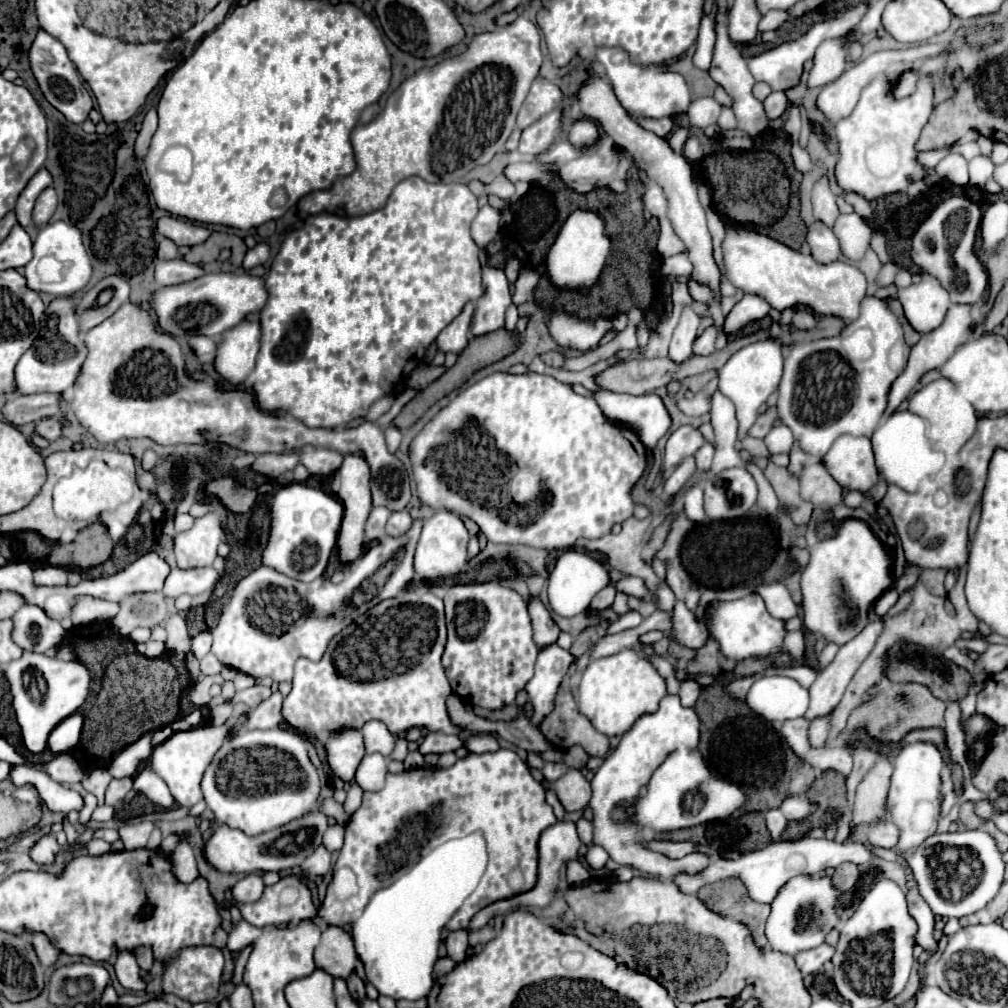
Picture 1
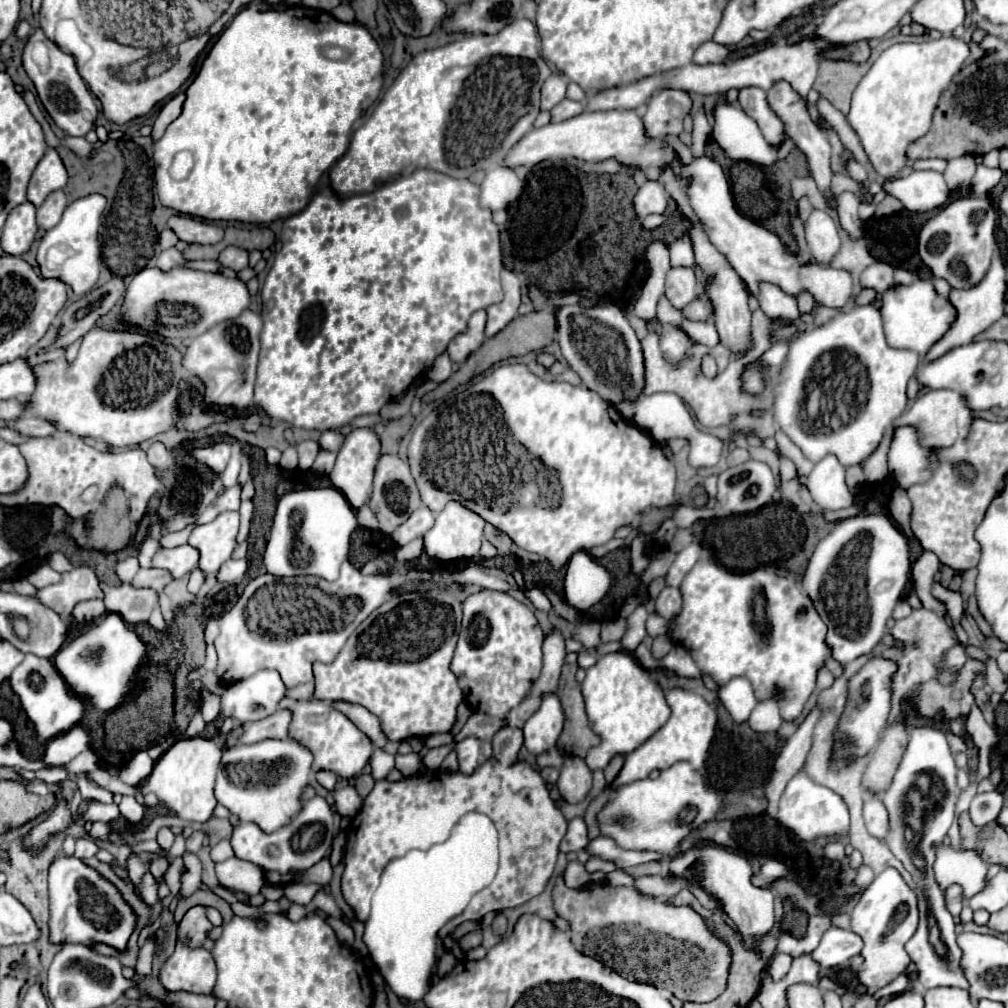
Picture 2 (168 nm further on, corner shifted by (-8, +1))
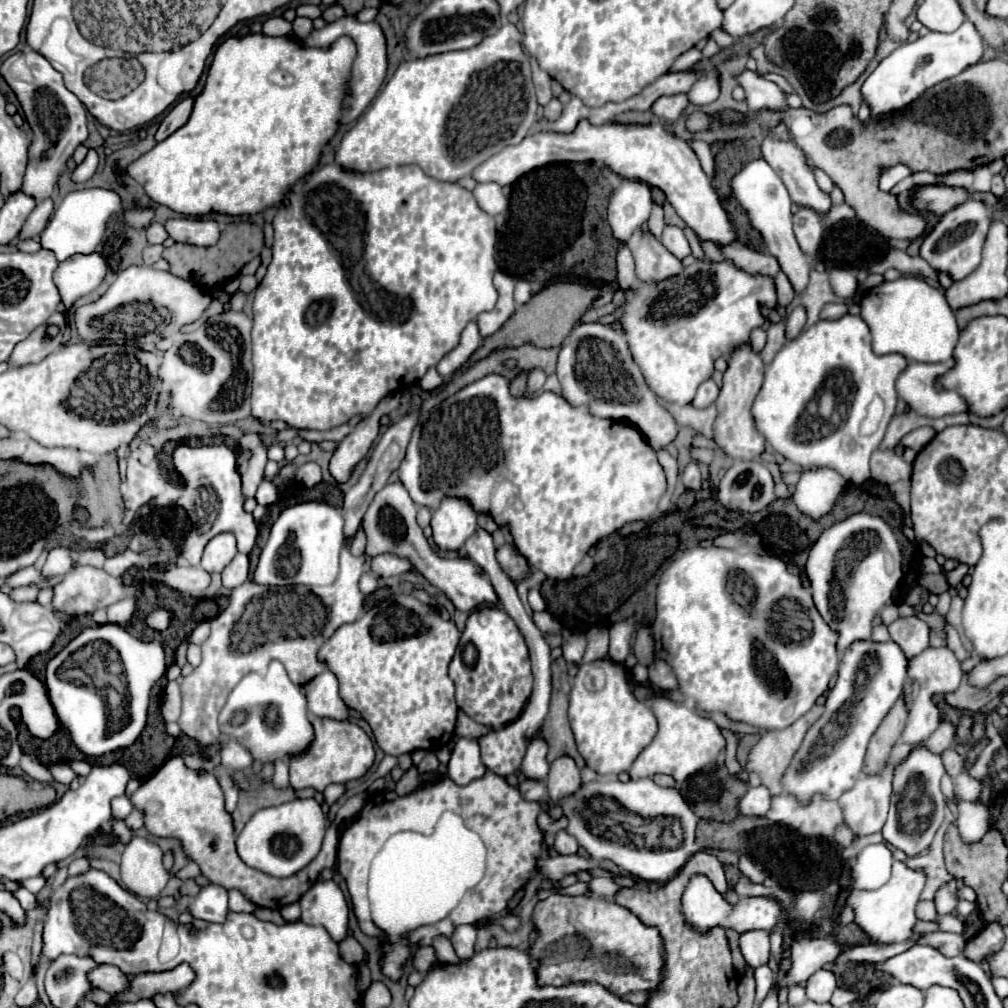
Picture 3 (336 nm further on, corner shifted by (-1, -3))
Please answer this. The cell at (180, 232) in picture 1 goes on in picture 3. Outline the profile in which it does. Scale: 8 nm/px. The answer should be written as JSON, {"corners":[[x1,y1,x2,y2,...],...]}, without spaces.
{"corners":[[176,218,176,220,168,220,164,226,166,226,166,232,170,234,170,238,174,238,176,242,194,244,194,246,214,246,220,236,218,224,212,218,208,218,208,220]]}

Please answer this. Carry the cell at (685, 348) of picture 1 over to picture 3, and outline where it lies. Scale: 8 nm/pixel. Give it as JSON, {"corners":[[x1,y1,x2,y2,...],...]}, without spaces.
{"corners":[[638,228,626,244,632,250,636,262,636,276,640,280,658,282,680,274,682,270,680,260,670,252,666,252,662,242,652,232]]}

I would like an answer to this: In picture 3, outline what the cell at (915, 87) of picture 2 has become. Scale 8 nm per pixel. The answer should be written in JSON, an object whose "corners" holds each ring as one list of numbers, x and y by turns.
{"corners":[[966,20,956,32,928,32,926,36,920,36,914,42,902,44,878,64,878,68,868,76,868,80,862,86,862,96,866,104,872,108,872,118,882,118,888,112,906,108,924,90,936,86,942,80,958,76,968,66,978,64,984,56,984,50,986,42,982,40,980,32,970,20]]}

